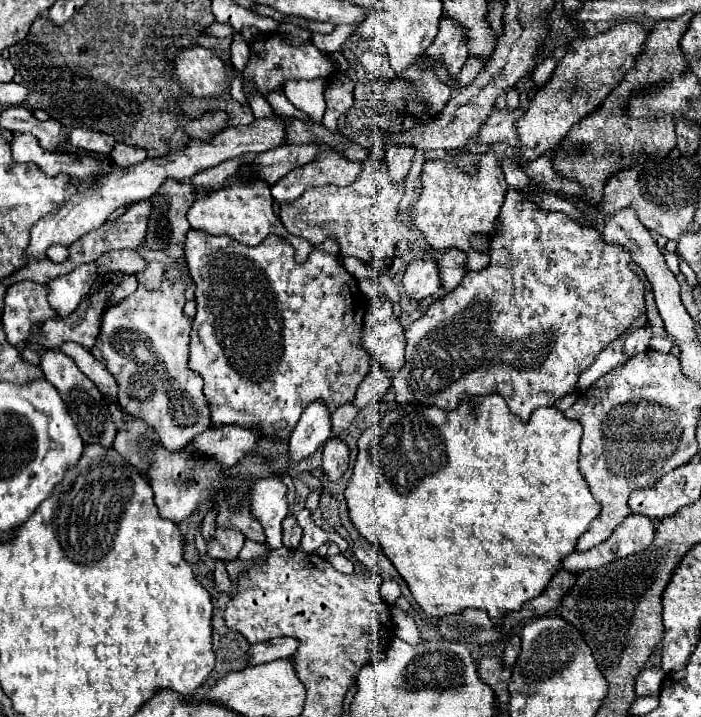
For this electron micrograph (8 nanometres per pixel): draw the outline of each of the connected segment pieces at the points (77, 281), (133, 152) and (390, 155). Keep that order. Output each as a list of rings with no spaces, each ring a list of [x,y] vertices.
[[[83,264],[61,276],[51,280],[49,286],[49,304],[59,312],[59,316],[69,316],[81,302],[81,298],[91,290],[95,282],[95,264]]]
[[[115,144],[113,152],[111,152],[111,160],[121,166],[121,168],[127,168],[127,166],[133,166],[133,164],[139,164],[141,160],[147,158],[147,152],[141,150],[141,148],[135,148],[135,146],[127,146],[127,144]]]
[[[387,148],[385,154],[385,162],[389,168],[389,176],[393,180],[393,184],[399,184],[407,178],[411,162],[413,162],[413,148]]]

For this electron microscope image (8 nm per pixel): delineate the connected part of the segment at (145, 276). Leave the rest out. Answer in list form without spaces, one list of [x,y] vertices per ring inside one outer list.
[[[147,262],[143,272],[137,272],[135,278],[137,282],[141,282],[147,290],[157,290],[163,282],[163,274],[165,274],[165,266],[159,262]]]

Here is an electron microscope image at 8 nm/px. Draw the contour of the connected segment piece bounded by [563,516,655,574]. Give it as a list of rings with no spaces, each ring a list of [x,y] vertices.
[[[627,516],[625,524],[621,524],[621,528],[605,540],[605,544],[589,548],[587,552],[573,552],[563,560],[563,568],[573,574],[589,568],[601,568],[613,560],[645,550],[651,544],[653,534],[653,520],[645,520],[645,516]]]

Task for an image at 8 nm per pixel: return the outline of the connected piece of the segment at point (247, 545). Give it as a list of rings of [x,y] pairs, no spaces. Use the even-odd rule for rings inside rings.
[[[246,539],[238,557],[243,561],[254,560],[269,550],[267,544],[259,544]]]

